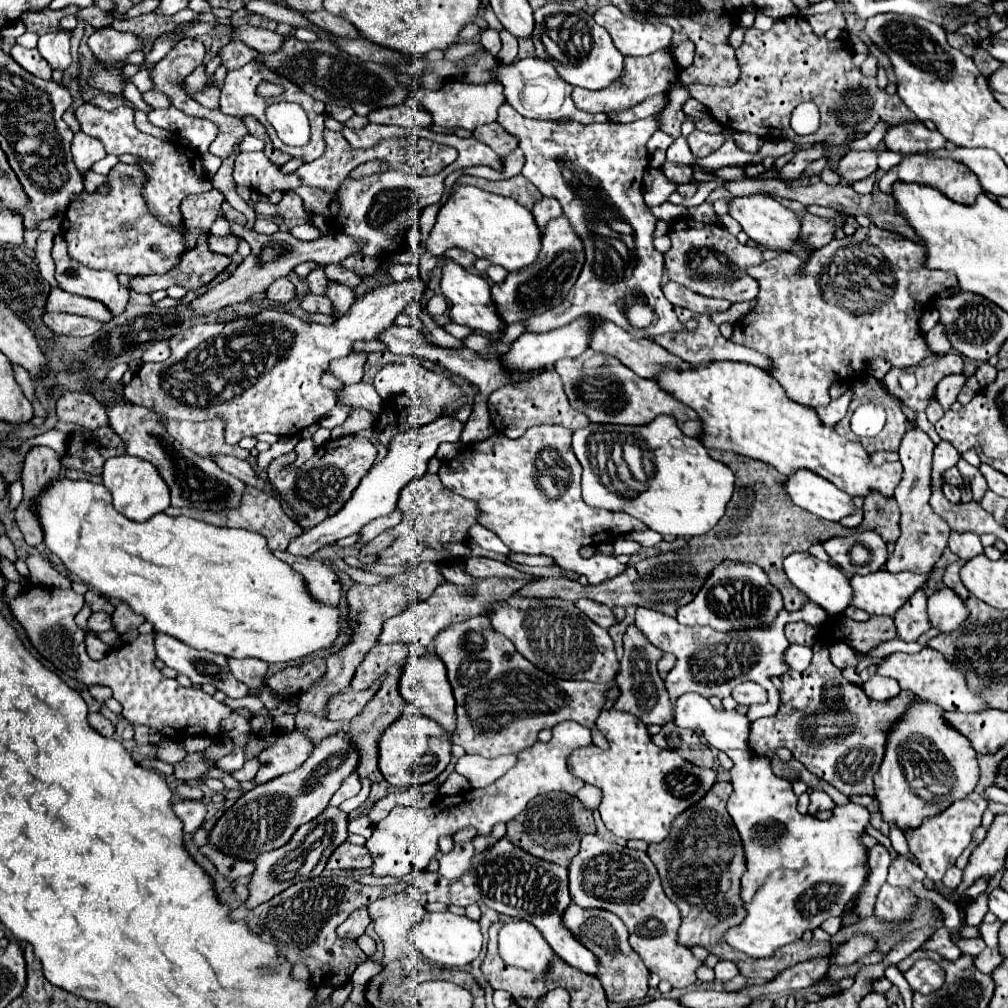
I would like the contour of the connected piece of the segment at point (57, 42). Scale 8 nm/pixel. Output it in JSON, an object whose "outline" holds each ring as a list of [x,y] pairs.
{"outline":[[[52,29],[38,41],[38,51],[50,63],[52,71],[66,71],[72,65],[70,55],[70,31],[66,29]]]}

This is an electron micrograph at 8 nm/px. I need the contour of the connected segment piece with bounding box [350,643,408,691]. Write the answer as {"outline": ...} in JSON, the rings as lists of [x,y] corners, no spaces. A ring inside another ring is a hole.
{"outline":[[[404,643],[374,645],[352,677],[352,683],[350,683],[352,691],[368,689],[378,677],[382,677],[386,671],[400,665],[406,657],[408,657],[408,645]]]}

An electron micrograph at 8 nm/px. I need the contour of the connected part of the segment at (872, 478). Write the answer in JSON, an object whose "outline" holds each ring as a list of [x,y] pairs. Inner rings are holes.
{"outline":[[[712,361],[690,365],[686,371],[666,365],[654,381],[662,391],[698,413],[702,421],[702,437],[698,441],[706,449],[740,453],[770,463],[784,475],[804,467],[852,497],[864,497],[872,489],[890,497],[902,479],[900,461],[880,467],[870,465],[870,455],[858,441],[848,441],[836,435],[834,429],[824,427],[820,419],[816,419],[814,409],[792,403],[772,375],[750,363]]]}

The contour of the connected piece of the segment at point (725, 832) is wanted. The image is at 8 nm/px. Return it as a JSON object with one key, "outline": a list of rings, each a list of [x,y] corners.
{"outline":[[[714,783],[714,787],[692,807],[680,813],[670,827],[670,835],[660,843],[648,845],[648,855],[658,869],[662,879],[662,887],[668,899],[680,909],[680,929],[678,929],[678,943],[692,949],[696,945],[704,947],[708,953],[716,955],[718,959],[732,961],[740,975],[754,979],[774,979],[780,971],[812,959],[830,955],[832,945],[820,941],[796,941],[786,947],[784,959],[752,959],[732,951],[726,943],[722,943],[720,935],[740,923],[744,919],[744,909],[740,903],[740,877],[744,873],[744,849],[740,843],[740,835],[726,811],[728,795],[732,793],[730,783]]]}

